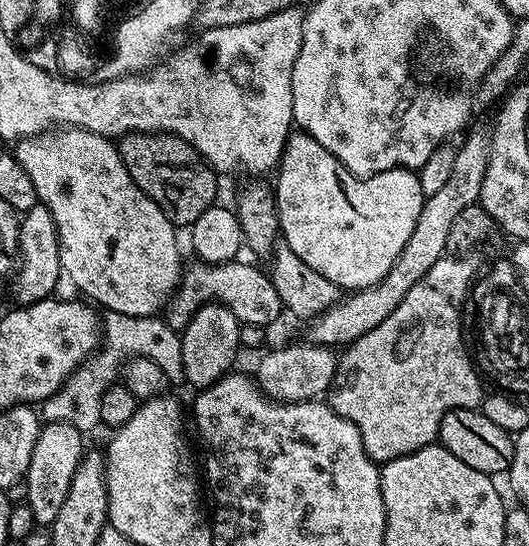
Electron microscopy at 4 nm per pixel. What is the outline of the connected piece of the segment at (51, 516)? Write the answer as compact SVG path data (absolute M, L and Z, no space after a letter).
M47 423L40 426L39 436L33 445L33 457L29 457L29 469L25 476L27 484L27 506L33 509L36 524L50 525L61 513L61 504L65 502L65 493L77 473L77 465L83 459L84 432L67 424Z

